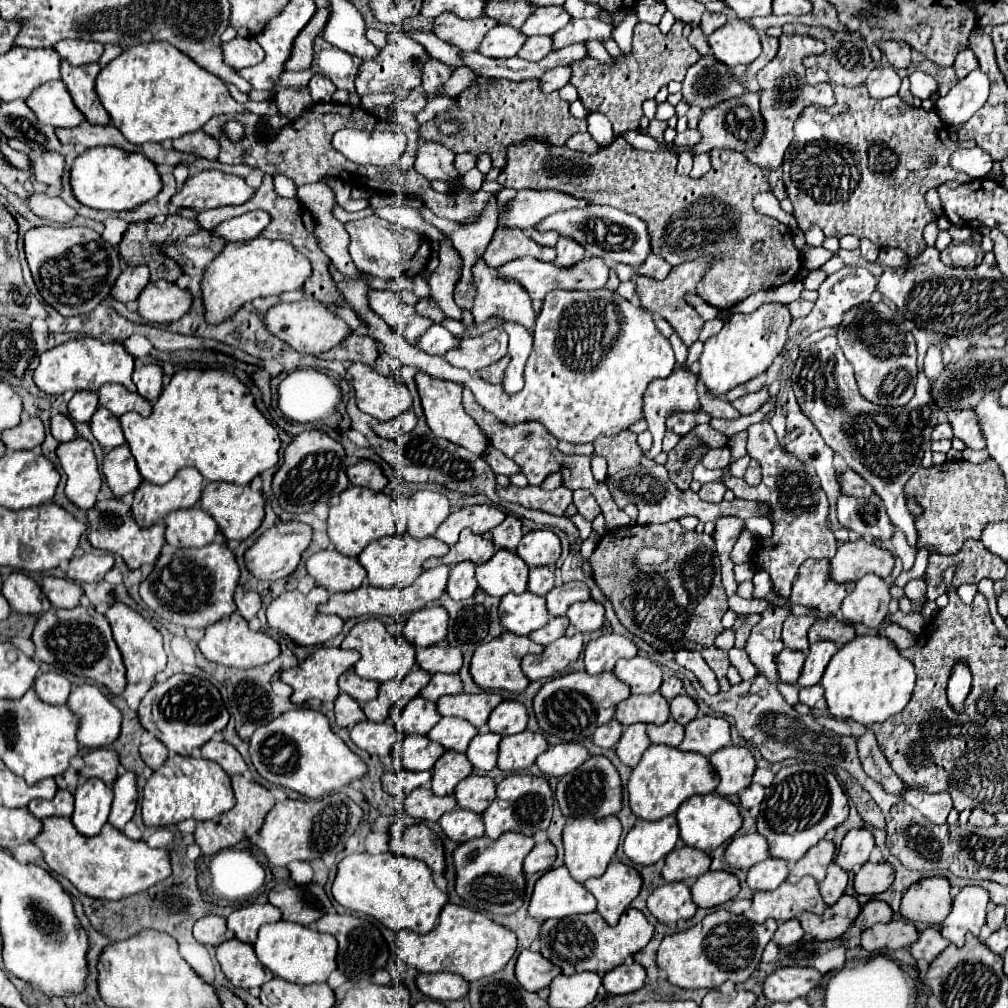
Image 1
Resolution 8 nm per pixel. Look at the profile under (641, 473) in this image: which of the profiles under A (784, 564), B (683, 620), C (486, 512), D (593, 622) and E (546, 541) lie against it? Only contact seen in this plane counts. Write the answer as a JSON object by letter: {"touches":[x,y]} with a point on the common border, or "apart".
{"A":{"touches":[756,502]},"B":{"touches":[666,521]},"C":"apart","D":"apart","E":"apart"}

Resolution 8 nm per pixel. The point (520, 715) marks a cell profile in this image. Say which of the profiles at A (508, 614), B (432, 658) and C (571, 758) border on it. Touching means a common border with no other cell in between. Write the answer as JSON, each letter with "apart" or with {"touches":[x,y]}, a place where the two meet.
{"A":"apart","B":"apart","C":"apart"}

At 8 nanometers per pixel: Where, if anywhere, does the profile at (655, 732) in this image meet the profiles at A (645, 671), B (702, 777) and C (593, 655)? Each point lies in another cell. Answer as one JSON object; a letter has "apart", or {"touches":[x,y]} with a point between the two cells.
{"A":"apart","B":{"touches":[664,744]},"C":"apart"}

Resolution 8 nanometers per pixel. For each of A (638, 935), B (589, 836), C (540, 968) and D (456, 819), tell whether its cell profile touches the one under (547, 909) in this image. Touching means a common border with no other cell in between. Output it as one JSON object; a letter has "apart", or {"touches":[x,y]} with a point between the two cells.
{"A":{"touches":[568,916]},"B":{"touches":[571,875]},"C":"apart","D":"apart"}

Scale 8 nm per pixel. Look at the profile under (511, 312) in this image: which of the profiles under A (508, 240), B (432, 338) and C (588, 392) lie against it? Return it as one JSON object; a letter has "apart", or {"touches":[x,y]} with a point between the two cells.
{"A":{"touches":[487,264]},"B":"apart","C":{"touches":[534,324]}}

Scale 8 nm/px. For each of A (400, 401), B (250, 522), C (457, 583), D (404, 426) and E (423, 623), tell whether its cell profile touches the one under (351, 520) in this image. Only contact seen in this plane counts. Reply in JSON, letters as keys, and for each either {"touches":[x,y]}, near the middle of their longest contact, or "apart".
{"A":"apart","B":"apart","C":"apart","D":"apart","E":"apart"}

